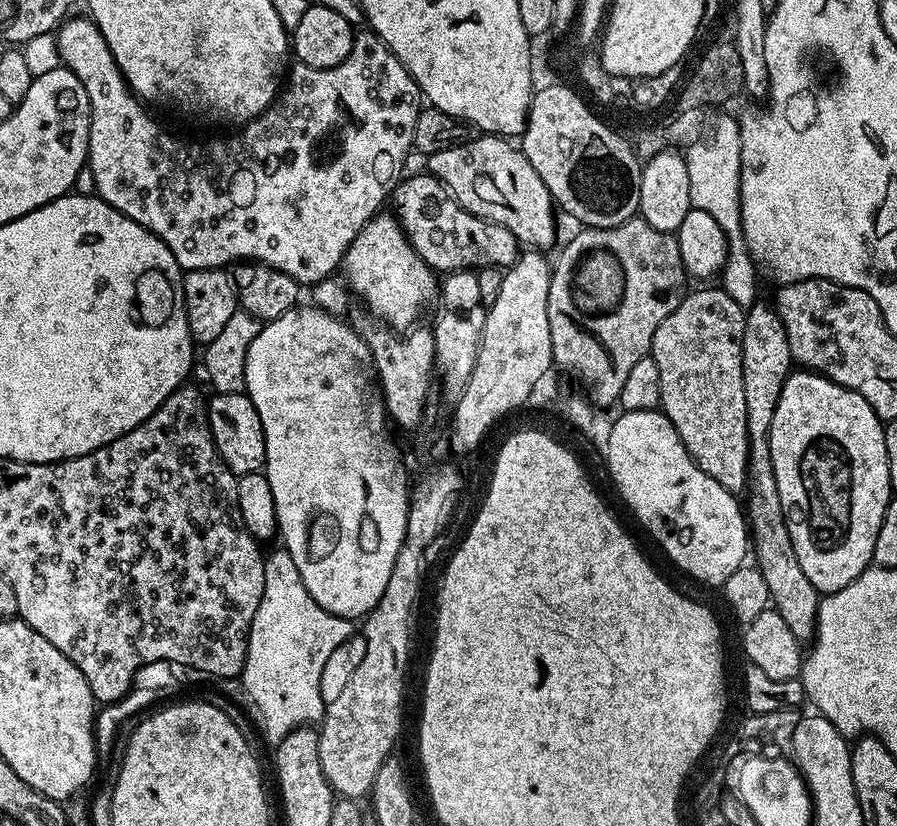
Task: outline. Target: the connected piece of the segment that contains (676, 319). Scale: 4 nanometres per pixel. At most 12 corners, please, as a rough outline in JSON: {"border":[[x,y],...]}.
{"border":[[723,287],[654,330],[659,411],[703,472],[748,478],[742,334]]}

